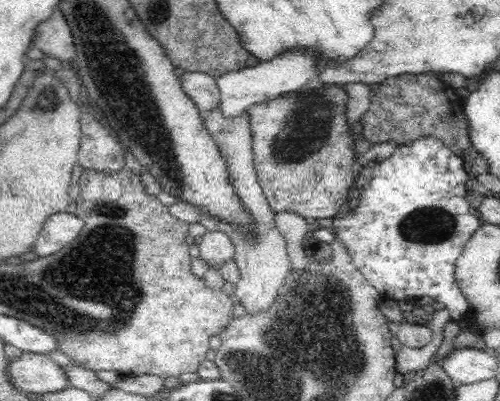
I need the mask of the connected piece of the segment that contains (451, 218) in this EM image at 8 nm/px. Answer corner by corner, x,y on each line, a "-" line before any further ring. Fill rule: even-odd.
421,136
413,142
398,145
389,158
376,162
371,179
363,186
357,206
349,207
343,216
331,217
329,230
347,249
353,266
379,294
398,301
429,298
429,301
449,309
452,320
458,323
467,315
469,299
457,285
457,258
463,254
473,232
481,226
479,218
469,213
470,206
465,200
469,190
465,186
466,181
464,158
439,138

